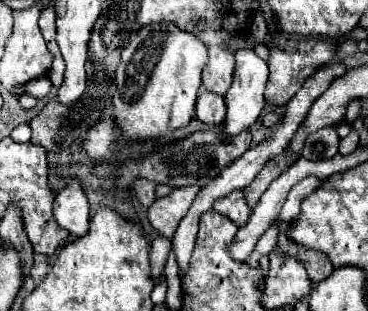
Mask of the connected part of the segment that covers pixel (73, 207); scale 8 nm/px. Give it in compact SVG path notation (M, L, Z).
M69 179L57 193L53 203L53 215L57 223L73 235L85 235L89 231L89 201L79 179Z

